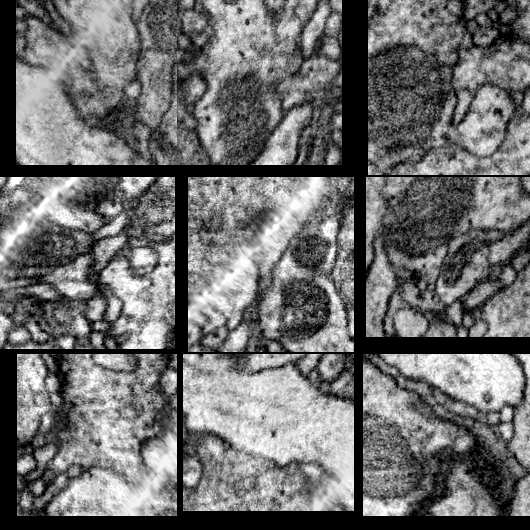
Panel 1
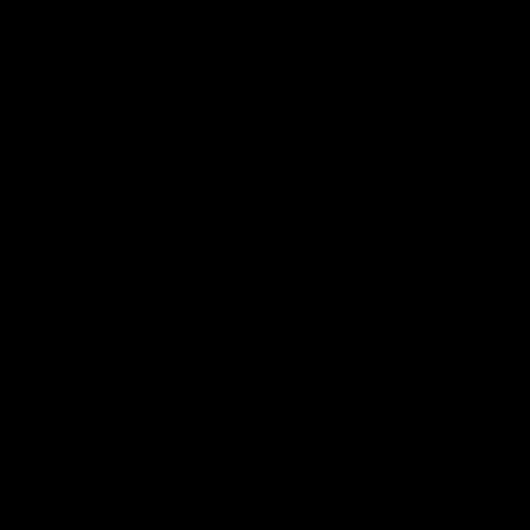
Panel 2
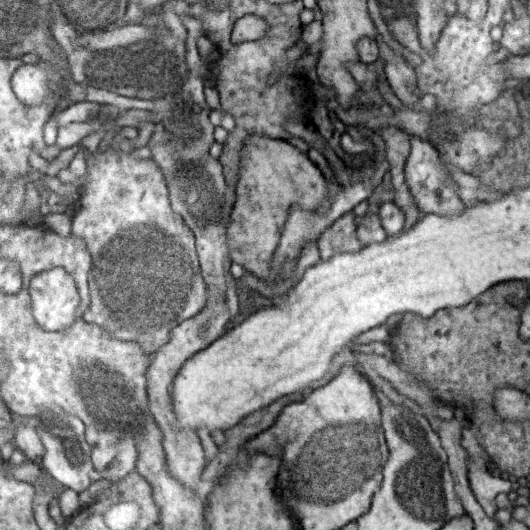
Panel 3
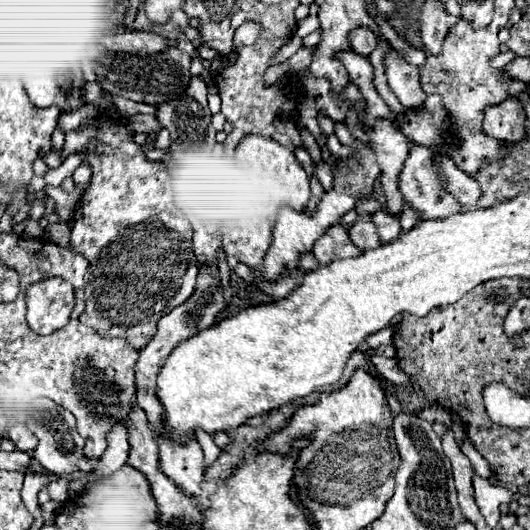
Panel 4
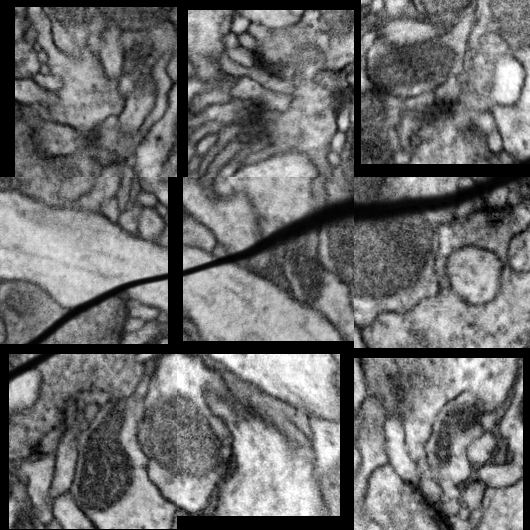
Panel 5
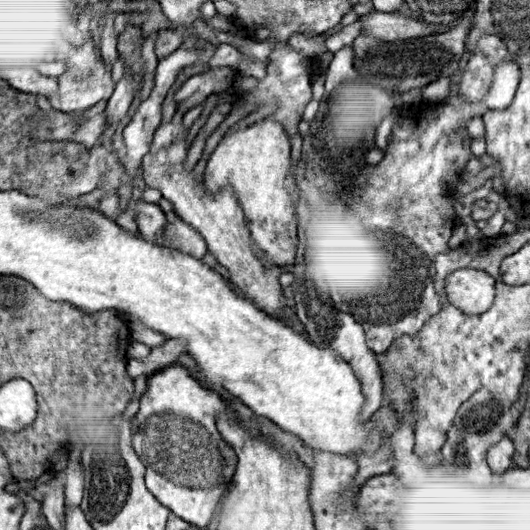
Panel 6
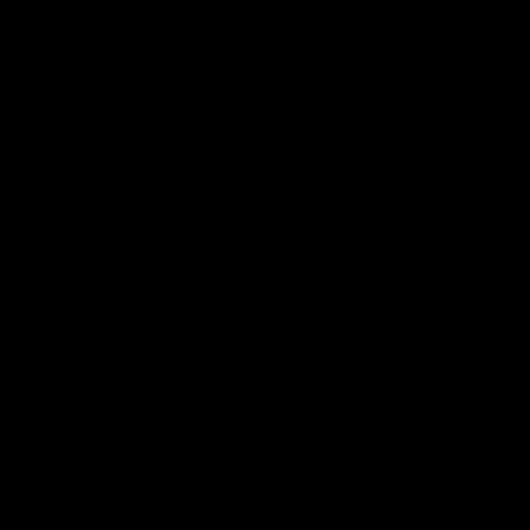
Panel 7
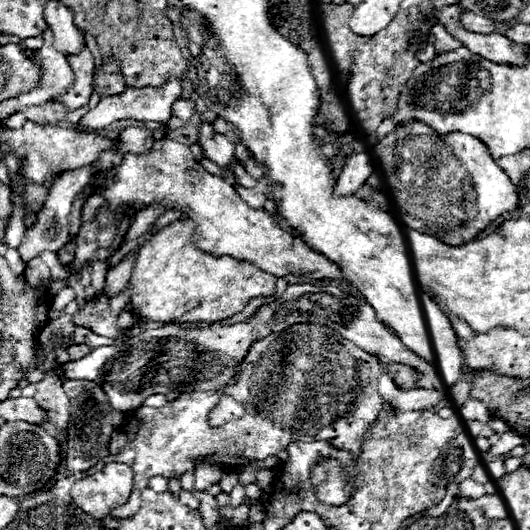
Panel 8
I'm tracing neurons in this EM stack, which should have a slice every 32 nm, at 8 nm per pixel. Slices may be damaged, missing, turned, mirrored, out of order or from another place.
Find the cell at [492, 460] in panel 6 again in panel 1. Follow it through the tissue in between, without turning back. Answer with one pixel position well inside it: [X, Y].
[502, 251]

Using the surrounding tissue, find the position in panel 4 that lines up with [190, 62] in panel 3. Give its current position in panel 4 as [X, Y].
[194, 72]

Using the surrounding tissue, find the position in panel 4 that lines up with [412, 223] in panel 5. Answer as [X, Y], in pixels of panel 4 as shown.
[108, 257]

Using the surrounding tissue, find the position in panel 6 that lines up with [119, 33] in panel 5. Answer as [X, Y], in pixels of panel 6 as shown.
[115, 16]

